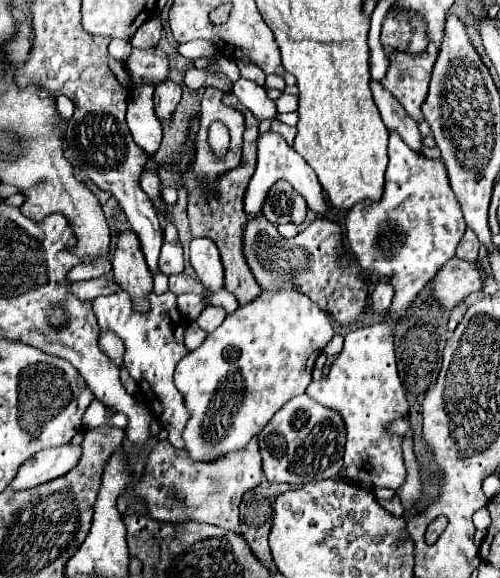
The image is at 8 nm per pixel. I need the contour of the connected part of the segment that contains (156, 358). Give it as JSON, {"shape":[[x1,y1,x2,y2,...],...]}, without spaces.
{"shape":[[114,292,108,296,98,296,92,300,92,310,96,314,100,332,114,332,124,342,124,366,136,384,142,390,144,400,150,404,158,422,168,430,168,440,174,448,184,448,182,430,188,422,188,412,182,400,182,394,176,390,172,374,182,356,186,356,184,348,184,326,186,320,176,308,176,296,166,292,162,296,150,294,150,312,140,314,132,308,126,292]]}

